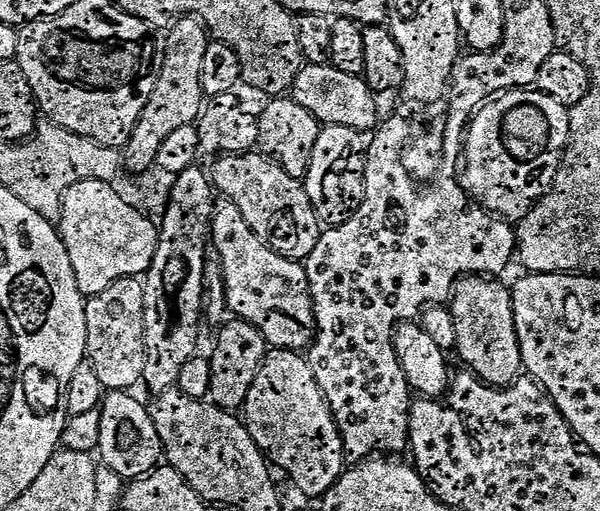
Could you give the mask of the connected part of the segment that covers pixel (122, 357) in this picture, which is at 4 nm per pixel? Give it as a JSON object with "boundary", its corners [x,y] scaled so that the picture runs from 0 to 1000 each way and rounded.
{"boundary":[[[215,542],[190,550],[152,579],[137,601],[140,679],[147,685],[145,716],[153,718],[175,767],[213,765],[240,734],[243,685],[237,554]]]}

